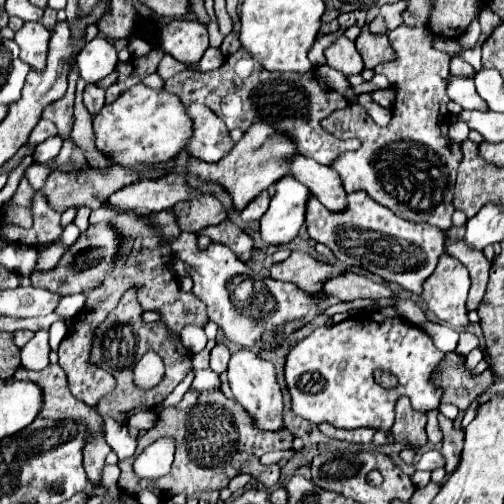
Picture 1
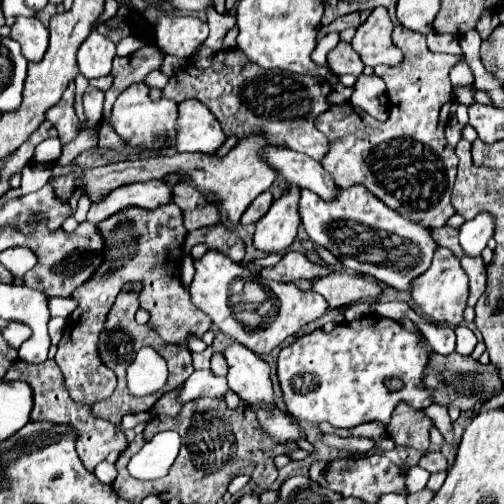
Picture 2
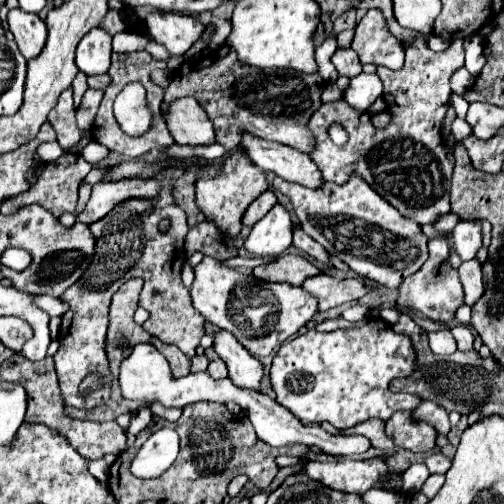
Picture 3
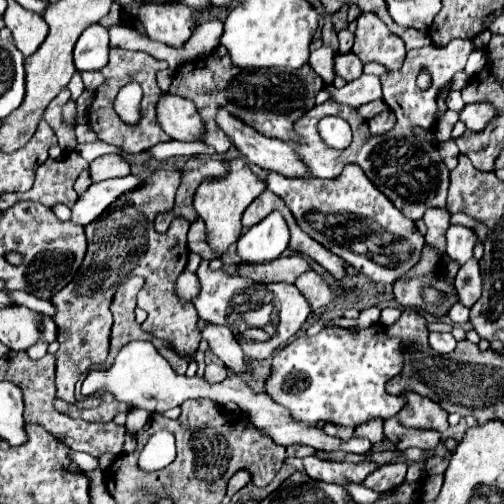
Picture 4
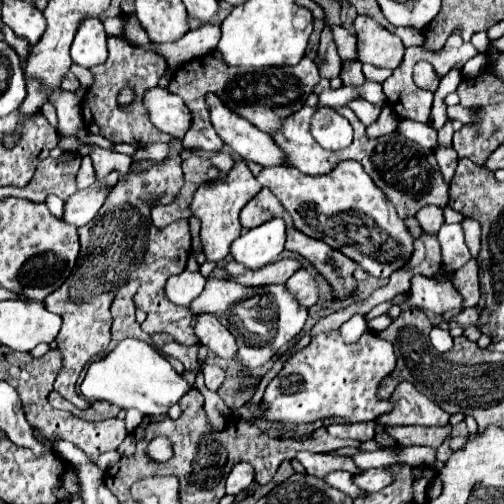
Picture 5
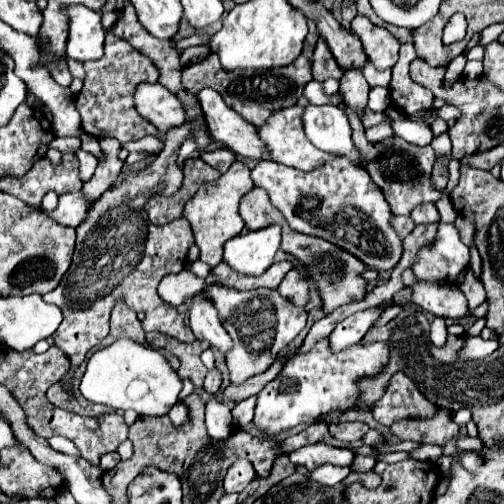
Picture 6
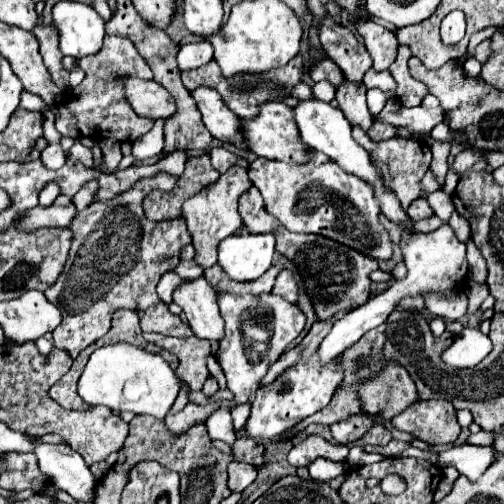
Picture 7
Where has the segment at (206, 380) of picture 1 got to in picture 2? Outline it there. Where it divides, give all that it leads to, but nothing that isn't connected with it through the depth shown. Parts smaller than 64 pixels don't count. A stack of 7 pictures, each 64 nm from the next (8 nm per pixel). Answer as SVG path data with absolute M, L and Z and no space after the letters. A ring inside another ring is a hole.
M196 370L182 384L182 390L178 392L176 400L178 400L178 404L186 404L186 402L198 400L202 396L208 396L208 398L224 398L226 392L228 392L226 378L214 376L210 370Z

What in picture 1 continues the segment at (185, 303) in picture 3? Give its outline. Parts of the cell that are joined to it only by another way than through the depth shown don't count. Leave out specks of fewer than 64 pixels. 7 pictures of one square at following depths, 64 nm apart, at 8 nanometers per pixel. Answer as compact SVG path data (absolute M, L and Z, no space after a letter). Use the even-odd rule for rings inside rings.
M174 210L172 212L154 212L146 216L136 216L134 212L120 214L112 220L112 228L120 236L120 246L124 246L124 256L118 256L114 260L112 272L104 278L104 282L88 292L82 292L86 296L84 308L76 314L72 332L66 334L58 348L58 364L68 376L68 388L74 394L74 398L86 402L88 406L96 406L98 400L106 394L110 394L116 386L114 376L108 376L102 368L96 368L90 362L90 350L92 350L92 336L94 328L108 316L110 310L116 308L120 296L128 288L138 288L138 300L144 310L152 310L160 314L160 322L168 326L170 334L180 334L184 326L196 324L200 328L206 326L208 314L206 306L192 294L182 292L178 284L178 276L172 272L172 260L176 258L172 252L172 240L176 234L180 234L180 226L176 222Z

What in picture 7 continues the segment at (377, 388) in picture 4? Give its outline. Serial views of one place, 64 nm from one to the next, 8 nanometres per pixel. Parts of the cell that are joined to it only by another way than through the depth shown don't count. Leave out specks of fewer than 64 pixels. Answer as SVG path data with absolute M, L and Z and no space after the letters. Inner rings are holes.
M312 356L310 360L294 364L284 374L280 374L272 384L262 386L256 392L256 396L252 400L250 416L242 428L244 436L254 438L258 442L272 440L272 438L280 436L282 432L286 432L290 426L298 424L306 416L326 408L334 394L334 388L340 384L340 380L342 380L342 372L338 370L336 360L326 366L318 366L316 356Z

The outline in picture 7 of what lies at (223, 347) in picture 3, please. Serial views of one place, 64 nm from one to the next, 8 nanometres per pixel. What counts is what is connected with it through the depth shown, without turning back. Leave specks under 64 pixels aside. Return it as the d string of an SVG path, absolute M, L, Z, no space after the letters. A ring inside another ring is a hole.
M204 278L182 282L172 292L174 302L184 310L192 332L198 338L220 340L224 334L224 320L216 304L216 292Z

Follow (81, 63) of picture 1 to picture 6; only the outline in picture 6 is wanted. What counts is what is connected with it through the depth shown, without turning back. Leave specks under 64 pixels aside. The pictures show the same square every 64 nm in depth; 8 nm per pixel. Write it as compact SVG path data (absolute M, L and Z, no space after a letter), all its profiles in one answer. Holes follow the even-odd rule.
M64 6L62 12L68 16L68 44L66 56L78 62L98 60L104 54L104 26L100 14L84 6Z

